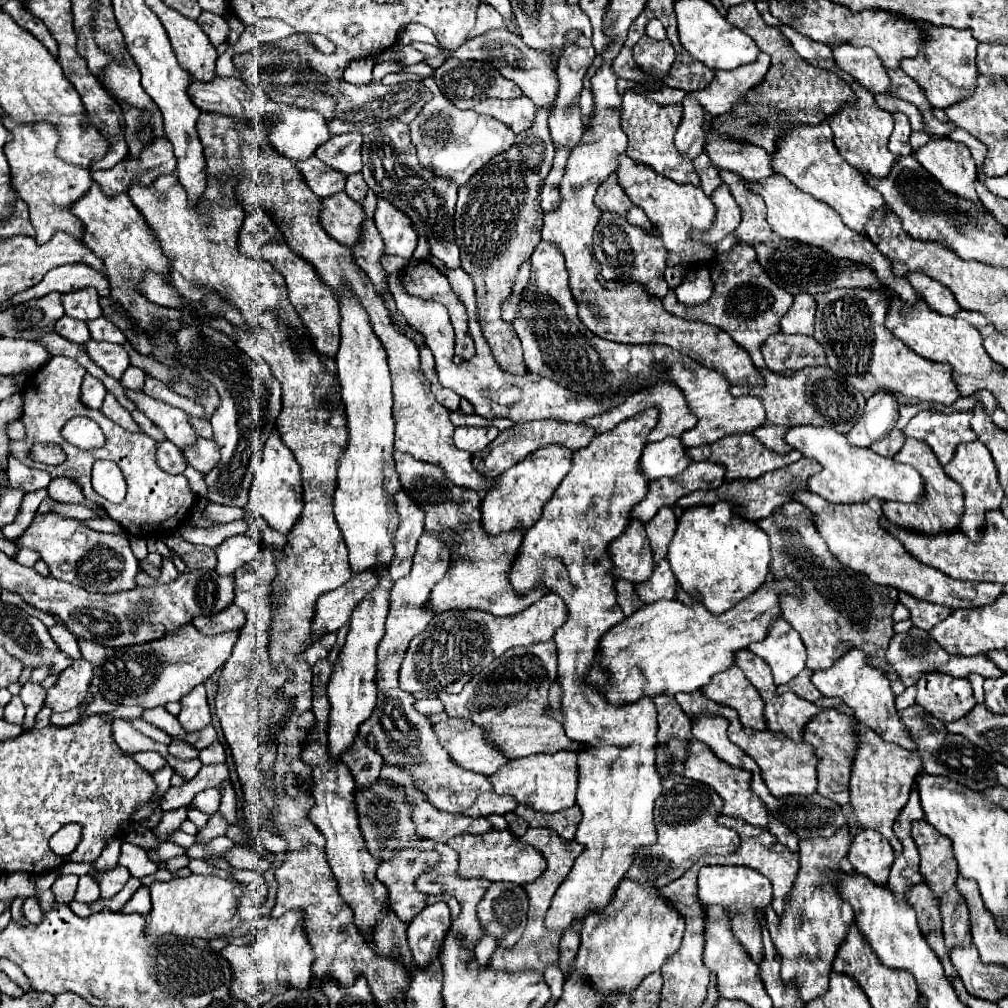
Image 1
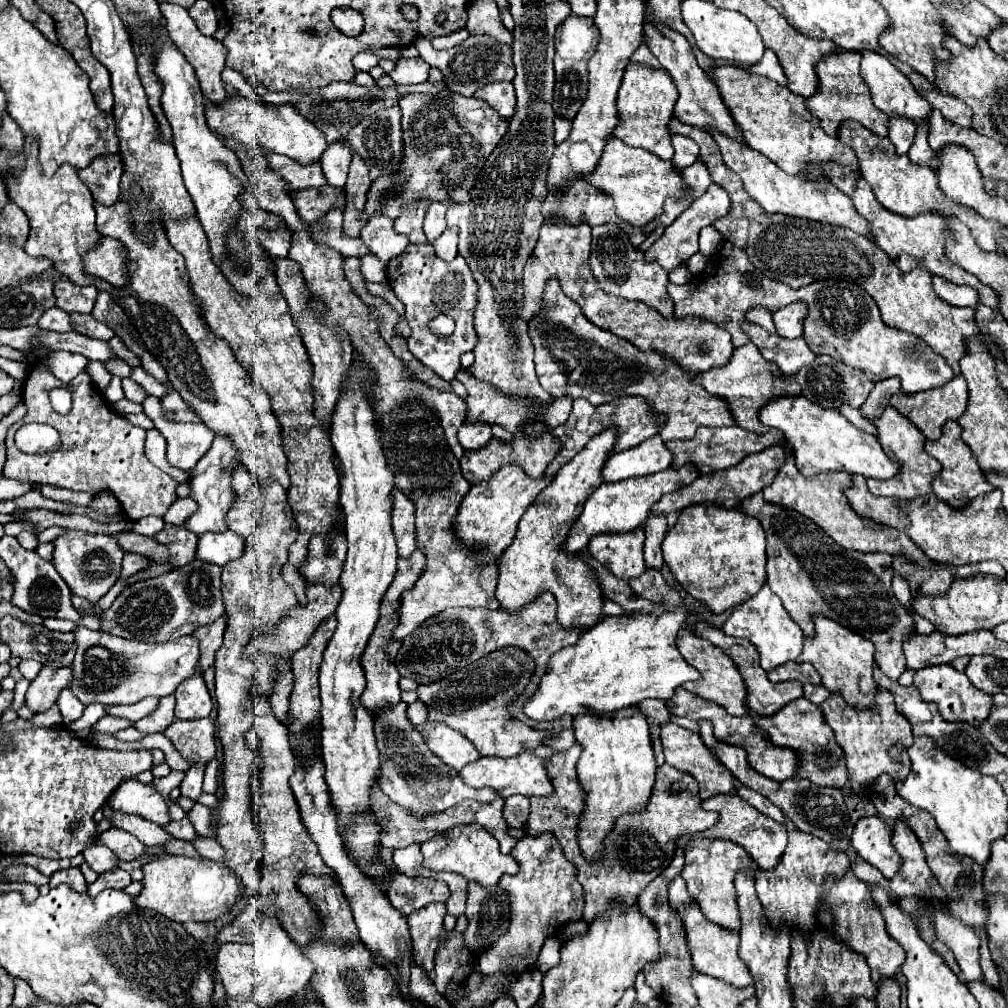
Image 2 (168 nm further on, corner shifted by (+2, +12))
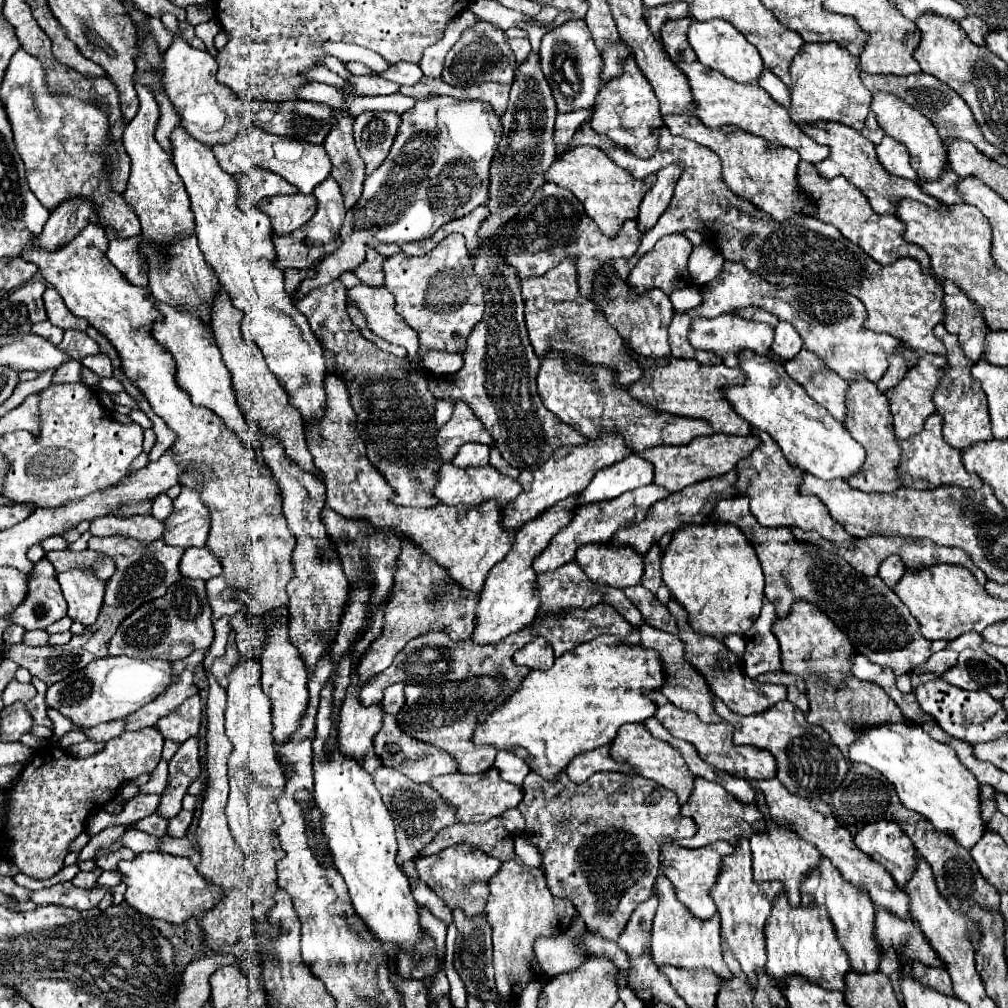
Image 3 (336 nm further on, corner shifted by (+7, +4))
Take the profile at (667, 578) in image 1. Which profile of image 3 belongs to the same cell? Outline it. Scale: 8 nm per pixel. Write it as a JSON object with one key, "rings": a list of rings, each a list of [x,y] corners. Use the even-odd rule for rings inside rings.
{"rings":[[[655,601],[655,605],[651,603],[651,615],[645,619],[647,625],[655,627],[655,629],[663,629],[667,633],[673,633],[677,635],[677,623],[675,623],[675,617],[667,611],[665,605],[661,605],[659,601]]]}

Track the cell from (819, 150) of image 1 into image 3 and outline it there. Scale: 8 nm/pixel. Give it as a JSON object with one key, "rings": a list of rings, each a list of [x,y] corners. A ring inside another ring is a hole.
{"rings":[[[693,61],[693,63],[677,63],[681,67],[681,71],[687,75],[689,83],[691,83],[691,91],[693,91],[693,99],[697,105],[697,117],[711,129],[719,129],[721,125],[725,127],[735,127],[741,129],[745,133],[763,137],[767,143],[771,145],[781,145],[781,147],[789,147],[795,149],[803,161],[809,163],[819,163],[823,159],[827,159],[829,155],[829,147],[827,145],[819,145],[815,143],[809,135],[805,135],[789,117],[785,107],[779,107],[779,103],[775,103],[771,99],[771,95],[767,95],[767,91],[763,91],[757,83],[735,83],[729,77],[725,77],[723,73],[703,67],[703,63]]]}

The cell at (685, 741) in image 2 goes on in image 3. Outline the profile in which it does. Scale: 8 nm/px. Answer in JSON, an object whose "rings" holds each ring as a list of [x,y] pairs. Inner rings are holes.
{"rings":[[[631,723],[631,725],[623,725],[619,729],[619,735],[613,741],[611,747],[611,755],[617,761],[627,761],[631,763],[639,775],[657,781],[659,785],[671,789],[677,793],[679,803],[687,803],[687,799],[691,797],[691,787],[695,781],[695,775],[691,775],[691,771],[687,771],[687,765],[683,763],[683,757],[679,755],[679,751],[675,751],[675,747],[671,747],[669,743],[663,743],[661,739],[655,739],[647,727],[643,727],[643,723]]]}

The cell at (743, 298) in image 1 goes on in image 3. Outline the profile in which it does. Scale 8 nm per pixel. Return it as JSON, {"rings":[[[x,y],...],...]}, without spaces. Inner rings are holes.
{"rings":[[[725,261],[723,271],[719,273],[719,279],[713,279],[711,283],[707,283],[707,287],[701,287],[699,291],[703,299],[701,305],[685,313],[675,313],[669,325],[669,345],[671,345],[673,357],[695,359],[703,365],[723,363],[723,359],[717,357],[713,351],[695,349],[689,343],[689,331],[691,331],[693,321],[697,317],[717,317],[717,315],[731,313],[731,311],[745,309],[745,307],[761,307],[777,315],[781,321],[789,321],[797,329],[801,339],[805,341],[805,349],[815,353],[819,359],[823,359],[827,367],[831,367],[831,371],[835,371],[847,381],[853,381],[861,375],[863,379],[877,383],[887,373],[889,357],[893,353],[899,353],[905,357],[907,369],[915,367],[915,363],[919,361],[919,353],[909,349],[901,339],[895,339],[893,335],[869,331],[865,327],[867,311],[863,303],[851,293],[845,293],[841,289],[819,287],[819,285],[793,285],[787,289],[779,289],[775,285],[769,285],[767,281],[763,281],[749,269],[745,269],[743,263]]]}

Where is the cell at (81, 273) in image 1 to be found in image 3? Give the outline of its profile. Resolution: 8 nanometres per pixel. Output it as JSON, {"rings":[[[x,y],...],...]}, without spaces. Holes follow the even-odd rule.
{"rings":[[[141,237],[131,239],[115,239],[107,247],[107,259],[119,269],[119,273],[137,287],[147,287],[147,261],[143,255],[139,255],[139,241]]]}

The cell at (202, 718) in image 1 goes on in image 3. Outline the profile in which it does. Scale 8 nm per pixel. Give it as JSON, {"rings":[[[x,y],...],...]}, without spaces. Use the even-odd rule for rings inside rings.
{"rings":[[[191,695],[175,711],[171,711],[171,715],[159,719],[157,729],[165,739],[183,743],[185,739],[199,733],[199,725],[201,725],[201,701],[199,695]]]}

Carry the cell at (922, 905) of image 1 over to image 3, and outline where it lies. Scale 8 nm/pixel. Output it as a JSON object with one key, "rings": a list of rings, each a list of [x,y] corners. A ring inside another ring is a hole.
{"rings":[[[913,963],[911,967],[913,967],[911,975],[917,977],[919,981],[923,981],[927,987],[933,987],[939,993],[945,993],[945,995],[953,995],[951,977],[947,975],[945,969],[933,969],[933,967],[927,967],[923,963]]]}

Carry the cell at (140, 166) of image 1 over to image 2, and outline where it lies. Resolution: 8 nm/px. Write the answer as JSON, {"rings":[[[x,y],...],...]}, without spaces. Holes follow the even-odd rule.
{"rings":[[[98,157],[86,169],[80,169],[78,177],[90,189],[96,203],[114,205],[120,195],[122,159],[120,157]]]}

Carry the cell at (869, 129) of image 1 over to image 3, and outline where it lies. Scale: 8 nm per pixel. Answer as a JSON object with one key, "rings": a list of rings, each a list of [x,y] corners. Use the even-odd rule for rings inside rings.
{"rings":[[[805,43],[803,51],[793,59],[793,65],[791,65],[791,79],[795,81],[793,83],[793,89],[791,89],[791,107],[789,107],[789,115],[791,119],[801,125],[801,123],[817,123],[817,121],[837,121],[837,123],[843,123],[843,125],[849,125],[853,127],[855,131],[861,131],[865,119],[867,119],[867,113],[869,113],[869,103],[871,103],[871,93],[867,91],[867,87],[863,85],[861,81],[861,71],[859,71],[859,59],[855,59],[851,53],[843,51],[843,47],[839,47],[837,43]]]}

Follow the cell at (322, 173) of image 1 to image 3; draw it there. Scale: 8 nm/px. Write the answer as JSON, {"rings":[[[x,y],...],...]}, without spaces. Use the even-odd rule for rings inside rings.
{"rings":[[[257,169],[255,175],[241,173],[235,175],[235,181],[241,187],[241,201],[239,201],[241,209],[249,209],[273,195],[295,193],[295,187],[291,187],[291,183],[287,183],[281,175],[275,175],[273,171]]]}

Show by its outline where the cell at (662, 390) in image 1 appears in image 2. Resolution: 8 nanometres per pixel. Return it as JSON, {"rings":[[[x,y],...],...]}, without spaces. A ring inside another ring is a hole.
{"rings":[[[576,399],[572,413],[568,417],[568,421],[556,429],[552,429],[552,437],[560,443],[560,451],[556,453],[554,461],[546,467],[544,475],[552,477],[558,473],[558,469],[568,463],[576,453],[580,453],[586,443],[594,437],[600,435],[604,429],[616,429],[616,443],[614,449],[610,451],[610,455],[632,449],[636,445],[640,445],[644,439],[650,439],[656,435],[656,427],[660,427],[660,423],[664,423],[664,419],[652,415],[652,411],[648,411],[648,403],[644,403],[644,399],[616,399],[616,403],[606,403],[604,407],[592,407],[588,401],[584,399]]]}

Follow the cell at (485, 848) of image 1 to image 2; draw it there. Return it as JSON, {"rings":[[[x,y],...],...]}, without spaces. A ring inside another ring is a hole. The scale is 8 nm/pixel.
{"rings":[[[464,825],[464,827],[454,827],[452,831],[446,831],[444,835],[436,835],[432,843],[422,845],[422,855],[424,855],[424,867],[432,871],[452,871],[468,881],[476,881],[482,887],[494,887],[500,881],[500,875],[504,873],[514,873],[516,859],[510,855],[502,855],[498,849],[498,841],[488,835],[482,827],[476,825]]]}

